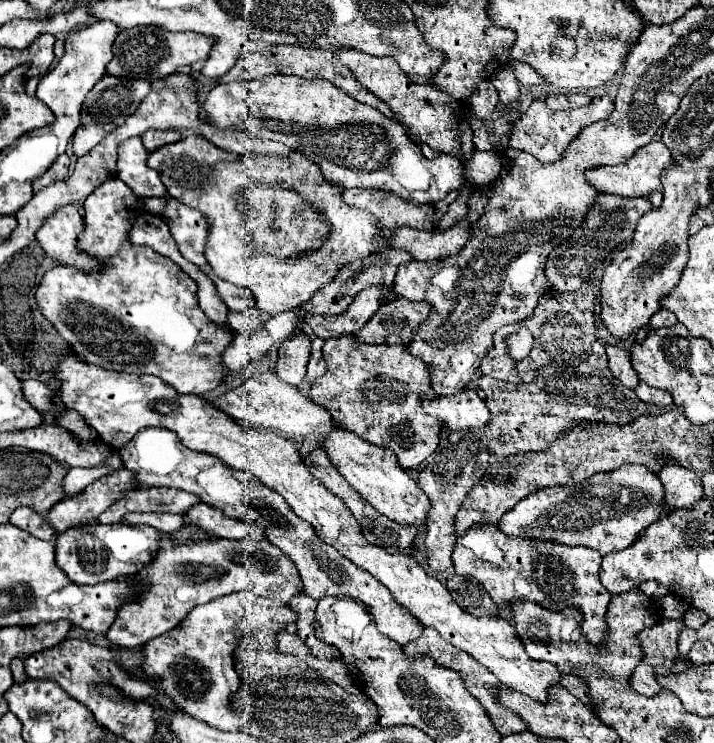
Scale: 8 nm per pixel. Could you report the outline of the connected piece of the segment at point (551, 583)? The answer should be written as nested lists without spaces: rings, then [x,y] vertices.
[[[496,525],[472,527],[468,535],[456,539],[452,565],[456,573],[476,577],[496,605],[510,607],[518,601],[540,603],[544,609],[562,611],[574,607],[582,613],[581,631],[594,644],[607,636],[606,611],[612,593],[598,579],[602,555],[588,547],[564,547],[556,543],[536,543],[524,539],[508,539]]]

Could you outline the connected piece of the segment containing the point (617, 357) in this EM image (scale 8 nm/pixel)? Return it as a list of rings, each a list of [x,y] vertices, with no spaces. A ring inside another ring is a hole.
[[[606,347],[606,353],[608,353],[608,367],[610,371],[620,379],[620,383],[628,389],[636,389],[640,379],[634,371],[634,367],[630,365],[630,355],[620,349],[620,347]]]

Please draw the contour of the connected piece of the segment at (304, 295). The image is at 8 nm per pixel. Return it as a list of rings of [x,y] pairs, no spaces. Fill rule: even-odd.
[[[292,151],[288,159],[276,159],[276,155],[272,155],[272,159],[242,157],[242,161],[238,163],[216,163],[216,167],[212,167],[210,181],[202,189],[184,191],[180,187],[170,187],[168,193],[186,203],[188,207],[200,211],[208,219],[210,231],[204,253],[214,273],[234,285],[250,289],[256,297],[258,309],[266,311],[268,315],[296,309],[298,305],[306,303],[320,287],[324,287],[324,283],[332,281],[344,263],[364,259],[374,253],[372,239],[378,235],[378,227],[372,215],[364,209],[340,203],[342,191],[336,191],[336,187],[328,187],[328,183],[324,183],[324,177],[320,175],[320,169],[316,169],[316,163],[304,159],[304,155],[300,155],[298,151]],[[250,181],[292,189],[304,201],[322,209],[324,219],[330,225],[330,233],[322,241],[322,247],[288,259],[278,259],[272,255],[254,255],[254,247],[250,245],[250,231],[246,227],[244,211],[238,201],[240,189],[250,185]]]

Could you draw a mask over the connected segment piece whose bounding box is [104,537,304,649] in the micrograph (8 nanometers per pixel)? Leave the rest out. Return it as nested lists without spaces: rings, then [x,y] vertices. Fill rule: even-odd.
[[[172,537],[158,539],[160,549],[156,557],[140,571],[126,575],[126,581],[140,587],[140,597],[130,603],[122,603],[116,613],[116,621],[104,633],[108,643],[118,649],[134,649],[146,641],[168,633],[184,613],[200,603],[208,603],[216,597],[230,595],[234,591],[252,591],[258,597],[270,597],[280,603],[290,603],[294,595],[304,593],[304,583],[296,571],[296,565],[272,543],[256,539],[210,539],[210,541],[186,541],[178,543]]]

